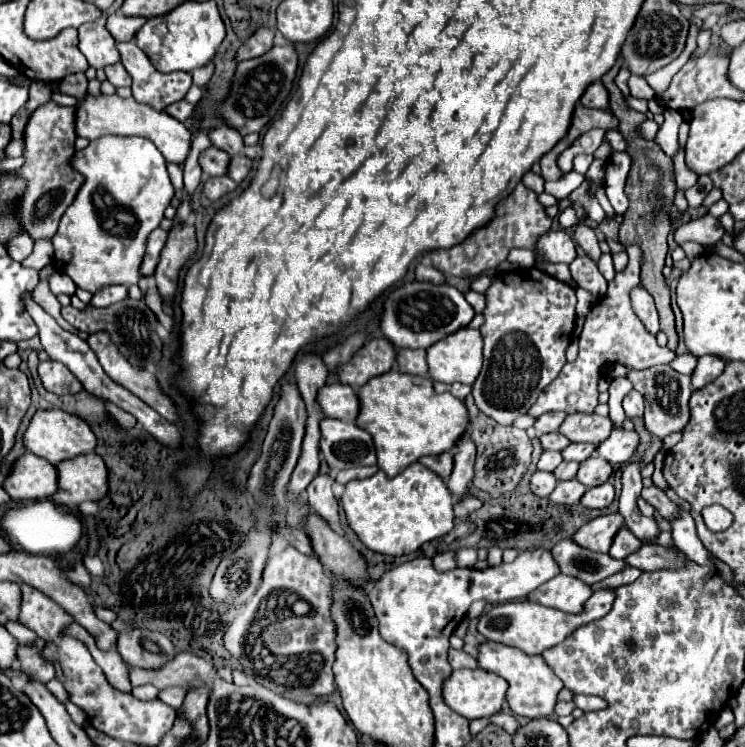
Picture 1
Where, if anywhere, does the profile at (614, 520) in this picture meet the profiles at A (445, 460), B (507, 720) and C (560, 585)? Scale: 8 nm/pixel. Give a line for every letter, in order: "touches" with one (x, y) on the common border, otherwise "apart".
A: apart
B: apart
C: apart

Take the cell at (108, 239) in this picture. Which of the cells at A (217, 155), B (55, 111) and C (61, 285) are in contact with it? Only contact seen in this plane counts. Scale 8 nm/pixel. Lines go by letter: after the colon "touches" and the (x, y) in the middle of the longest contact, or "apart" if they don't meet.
A: apart
B: touches (75, 194)
C: touches (69, 277)

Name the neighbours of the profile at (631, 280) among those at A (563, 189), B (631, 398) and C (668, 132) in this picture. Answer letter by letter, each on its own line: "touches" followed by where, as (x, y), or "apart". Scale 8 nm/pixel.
A: apart
B: apart
C: apart

